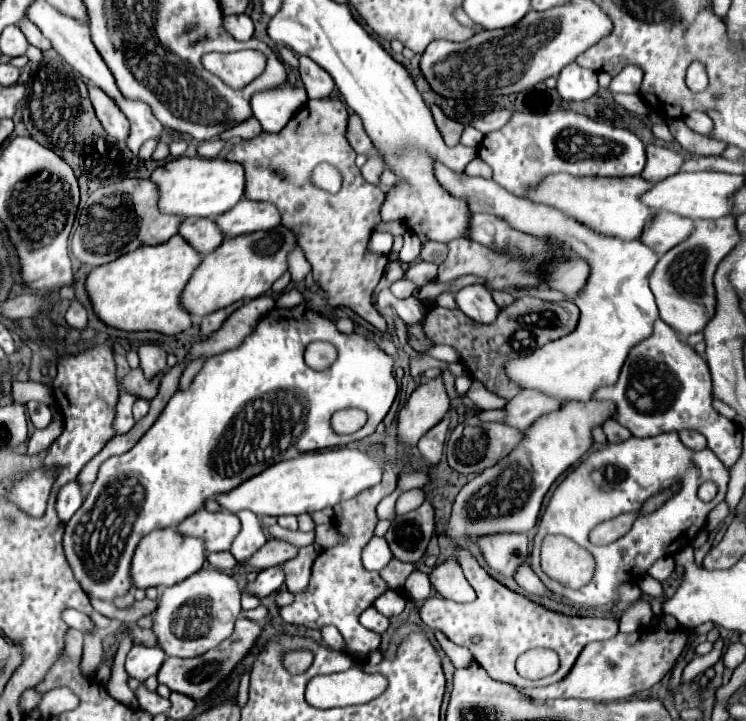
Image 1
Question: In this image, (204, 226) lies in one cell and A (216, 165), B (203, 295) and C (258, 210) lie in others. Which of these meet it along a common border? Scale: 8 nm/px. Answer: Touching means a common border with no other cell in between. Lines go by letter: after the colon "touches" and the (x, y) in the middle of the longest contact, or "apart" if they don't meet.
A: touches (198, 216)
B: touches (214, 248)
C: touches (218, 227)

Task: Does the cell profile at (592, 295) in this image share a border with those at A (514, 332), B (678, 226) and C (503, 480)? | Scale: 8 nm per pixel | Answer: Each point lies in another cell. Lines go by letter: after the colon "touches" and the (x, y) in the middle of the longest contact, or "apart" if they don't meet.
A: touches (539, 347)
B: touches (649, 247)
C: touches (577, 400)

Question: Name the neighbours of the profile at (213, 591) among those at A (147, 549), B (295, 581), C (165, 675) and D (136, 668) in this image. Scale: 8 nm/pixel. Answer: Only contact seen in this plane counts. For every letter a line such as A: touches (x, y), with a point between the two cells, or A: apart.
A: touches (182, 580)
B: apart
C: touches (209, 649)
D: touches (162, 650)

